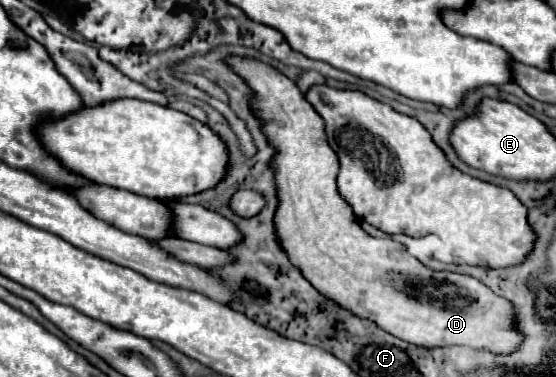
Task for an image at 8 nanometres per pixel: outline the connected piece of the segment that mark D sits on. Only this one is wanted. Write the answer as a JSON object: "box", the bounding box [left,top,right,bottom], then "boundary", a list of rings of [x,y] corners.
{"box":[228,57,524,355],"boundary":[[[232,57],[228,59],[228,63],[252,87],[254,111],[260,115],[260,119],[264,119],[264,131],[278,151],[274,157],[276,187],[280,197],[280,205],[276,211],[276,235],[280,239],[282,249],[288,253],[290,261],[318,291],[322,291],[328,299],[336,301],[338,305],[350,309],[354,315],[372,319],[384,331],[412,345],[462,345],[474,351],[490,351],[492,355],[510,355],[518,351],[518,347],[524,343],[524,333],[518,329],[516,309],[508,299],[496,295],[490,287],[486,287],[482,281],[474,277],[450,271],[434,273],[426,269],[418,259],[414,259],[400,243],[392,239],[374,239],[360,227],[356,215],[352,213],[352,207],[338,193],[336,177],[340,163],[338,155],[326,141],[324,121],[314,111],[314,107],[310,107],[310,103],[300,93],[294,81],[290,81],[280,71],[260,61]]]}

